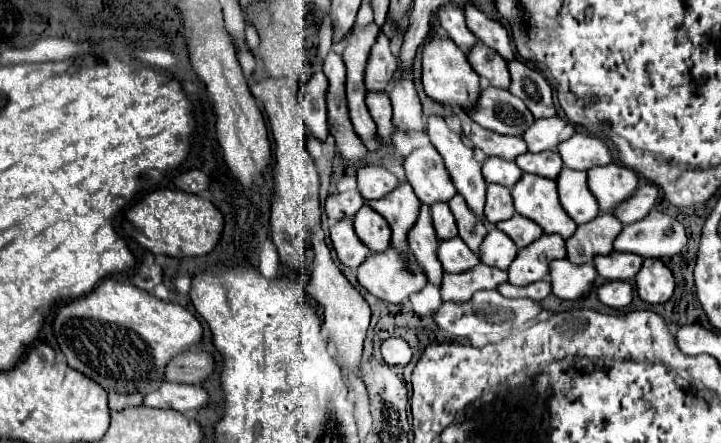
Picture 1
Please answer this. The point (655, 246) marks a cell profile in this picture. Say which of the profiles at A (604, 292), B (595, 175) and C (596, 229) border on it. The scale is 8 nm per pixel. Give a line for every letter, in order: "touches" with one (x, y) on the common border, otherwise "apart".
A: apart
B: apart
C: touches (617, 237)

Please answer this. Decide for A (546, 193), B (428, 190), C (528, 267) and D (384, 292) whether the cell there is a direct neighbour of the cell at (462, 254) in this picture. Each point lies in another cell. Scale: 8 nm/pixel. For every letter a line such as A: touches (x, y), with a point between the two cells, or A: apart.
A: apart
B: apart
C: apart
D: apart

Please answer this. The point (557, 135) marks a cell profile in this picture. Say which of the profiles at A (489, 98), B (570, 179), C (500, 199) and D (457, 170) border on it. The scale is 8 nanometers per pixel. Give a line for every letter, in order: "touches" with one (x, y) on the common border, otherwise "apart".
A: touches (528, 128)
B: apart
C: apart
D: apart

